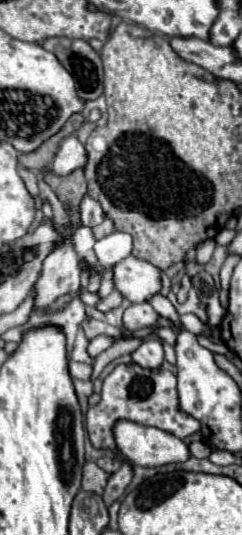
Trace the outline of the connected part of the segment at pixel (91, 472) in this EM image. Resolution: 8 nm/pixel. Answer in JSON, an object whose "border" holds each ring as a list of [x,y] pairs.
{"border":[[[86,463],[84,465],[84,477],[82,477],[82,489],[102,495],[108,477],[110,475],[104,469],[100,469],[96,463]]]}

